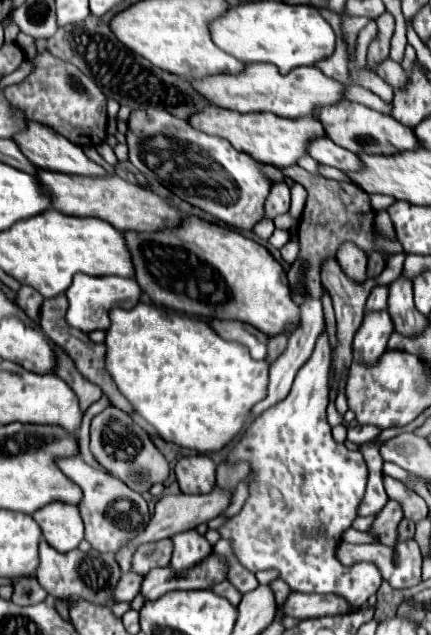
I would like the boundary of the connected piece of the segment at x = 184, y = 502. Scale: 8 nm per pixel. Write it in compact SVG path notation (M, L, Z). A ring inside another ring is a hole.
M214 486L210 494L200 494L200 496L186 496L186 494L178 494L178 496L162 496L156 504L156 512L150 520L150 524L146 526L146 530L134 540L130 542L126 548L122 548L118 554L116 554L116 562L120 564L120 568L124 572L130 570L130 560L132 560L132 554L136 552L136 548L144 542L154 542L154 540L162 540L162 538L170 538L178 532L184 532L184 530L190 530L190 528L196 528L198 524L204 524L216 516L220 516L228 506L230 506L230 498L232 498L232 492L220 488L220 486Z

